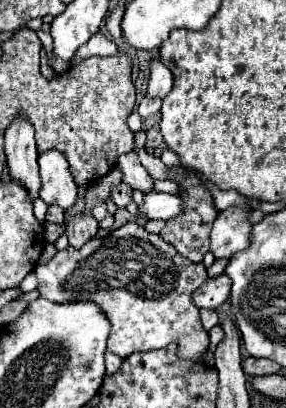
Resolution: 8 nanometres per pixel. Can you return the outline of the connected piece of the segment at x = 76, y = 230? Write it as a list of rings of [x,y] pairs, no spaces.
[[[81,213],[81,215],[69,217],[69,223],[67,223],[69,245],[75,247],[75,249],[79,249],[91,237],[95,237],[97,229],[99,229],[99,223],[97,223],[97,219],[91,213]]]

